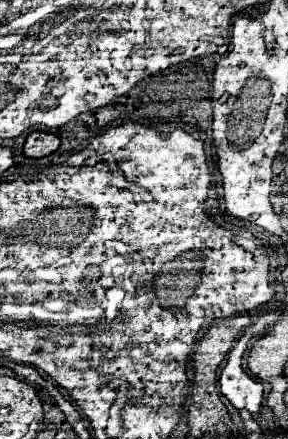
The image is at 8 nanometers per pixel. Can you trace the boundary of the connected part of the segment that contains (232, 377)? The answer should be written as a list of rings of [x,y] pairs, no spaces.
[[[243,340],[229,352],[229,360],[223,366],[221,376],[219,376],[219,386],[221,386],[221,394],[237,410],[247,410],[251,414],[259,414],[261,400],[263,400],[263,386],[259,380],[251,378],[241,366],[245,350],[247,350],[247,342]]]

